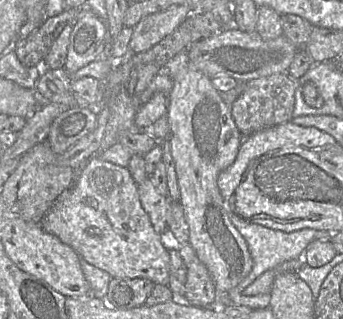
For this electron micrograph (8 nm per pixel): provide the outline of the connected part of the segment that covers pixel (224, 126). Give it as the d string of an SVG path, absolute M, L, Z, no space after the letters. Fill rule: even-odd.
M188 51L176 54L163 71L173 81L167 112L169 139L180 203L189 226L189 244L208 269L217 296L228 295L249 274L253 261L247 242L230 221L217 179L235 161L244 136L234 122L231 107L213 86L212 78L191 65Z

